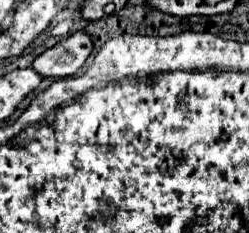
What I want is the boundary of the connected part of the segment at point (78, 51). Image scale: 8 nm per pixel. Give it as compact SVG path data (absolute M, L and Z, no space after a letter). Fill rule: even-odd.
M75 32L39 54L33 60L31 68L35 72L41 72L41 76L71 76L85 64L91 50L91 38L85 32Z

